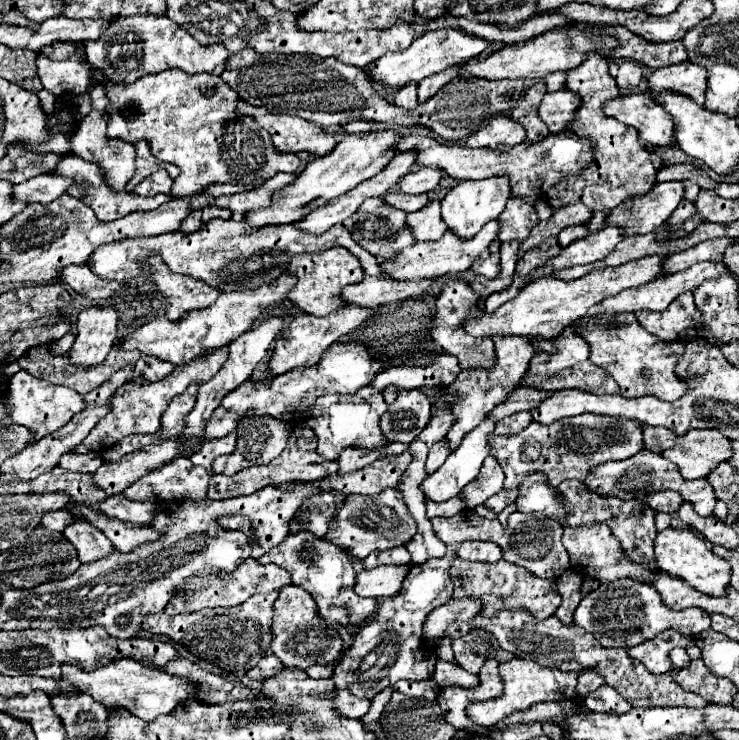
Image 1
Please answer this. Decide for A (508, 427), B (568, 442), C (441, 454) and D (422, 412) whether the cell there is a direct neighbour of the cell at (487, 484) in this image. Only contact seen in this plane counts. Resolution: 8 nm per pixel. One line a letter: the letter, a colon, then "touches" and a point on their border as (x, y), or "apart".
A: apart
B: touches (500, 466)
C: apart
D: apart

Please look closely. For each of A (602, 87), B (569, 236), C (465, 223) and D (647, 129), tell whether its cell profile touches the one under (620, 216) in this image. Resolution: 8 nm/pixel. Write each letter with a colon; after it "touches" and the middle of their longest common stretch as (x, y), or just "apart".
A: touches (628, 200)
B: apart
C: apart
D: apart

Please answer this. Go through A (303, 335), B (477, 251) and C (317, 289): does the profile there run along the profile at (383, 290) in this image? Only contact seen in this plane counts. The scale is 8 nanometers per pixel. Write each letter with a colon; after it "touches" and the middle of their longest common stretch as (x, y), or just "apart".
A: touches (359, 306)
B: touches (406, 279)
C: touches (348, 285)

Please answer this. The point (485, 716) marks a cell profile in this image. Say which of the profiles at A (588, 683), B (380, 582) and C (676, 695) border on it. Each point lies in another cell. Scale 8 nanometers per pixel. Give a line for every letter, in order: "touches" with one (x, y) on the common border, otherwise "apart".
A: touches (576, 687)
B: apart
C: touches (545, 666)

